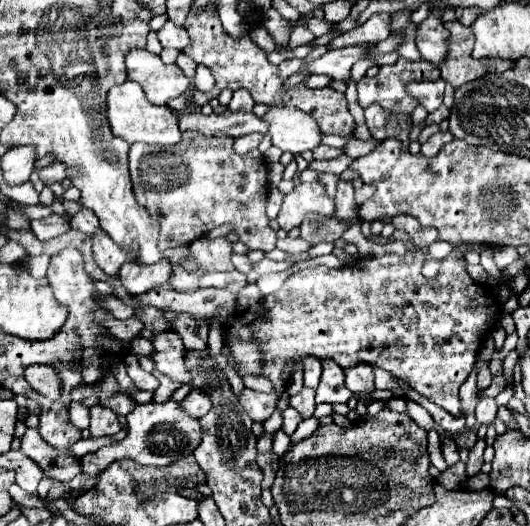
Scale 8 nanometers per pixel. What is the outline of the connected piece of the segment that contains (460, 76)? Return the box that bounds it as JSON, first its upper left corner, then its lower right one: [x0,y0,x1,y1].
[439,21,495,89]

